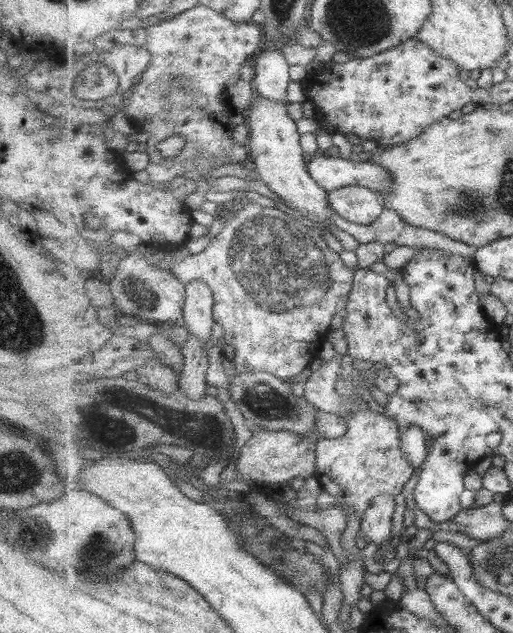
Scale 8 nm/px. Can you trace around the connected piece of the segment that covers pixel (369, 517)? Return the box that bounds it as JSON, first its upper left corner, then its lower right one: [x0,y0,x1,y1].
[360,496,396,547]

